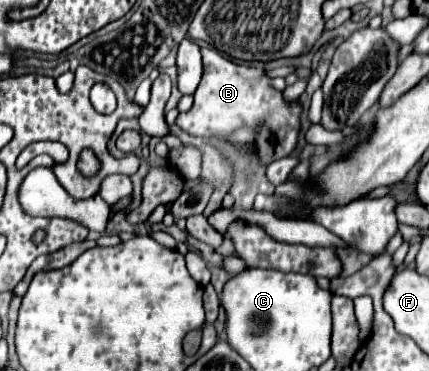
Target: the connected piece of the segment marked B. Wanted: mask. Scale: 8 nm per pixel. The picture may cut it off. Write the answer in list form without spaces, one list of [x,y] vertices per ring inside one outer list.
[[[202,47],[202,81],[194,93],[194,107],[188,113],[180,113],[176,125],[192,135],[230,135],[242,125],[262,123],[256,139],[248,147],[238,147],[238,153],[250,153],[258,157],[264,165],[270,165],[276,159],[290,155],[296,149],[300,137],[300,103],[286,103],[282,93],[270,87],[270,79],[264,75],[264,69],[236,65],[230,59],[222,57],[212,47]]]

